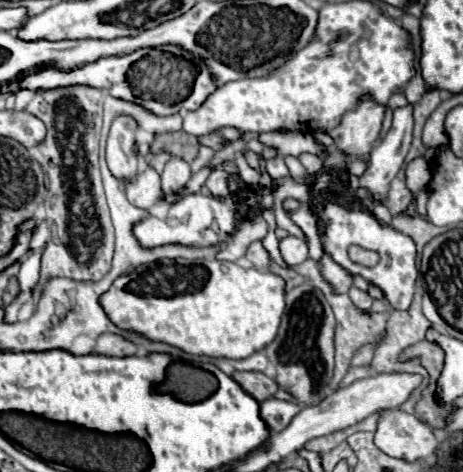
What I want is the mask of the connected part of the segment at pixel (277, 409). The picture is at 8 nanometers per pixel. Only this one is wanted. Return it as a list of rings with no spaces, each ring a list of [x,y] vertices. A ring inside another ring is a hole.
[[[268,398],[260,404],[260,418],[266,422],[270,432],[284,430],[298,412],[300,408],[294,402],[284,402],[278,398]]]

